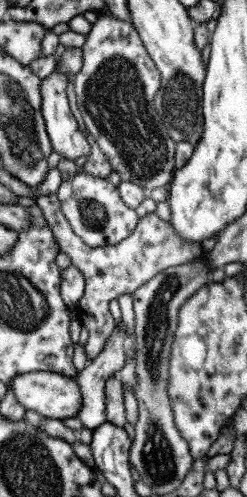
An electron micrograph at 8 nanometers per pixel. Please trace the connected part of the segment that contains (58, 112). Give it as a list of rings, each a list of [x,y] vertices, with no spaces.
[[[54,69],[46,78],[40,80],[39,93],[41,94],[41,115],[52,150],[58,152],[61,158],[81,163],[82,160],[88,156],[91,145],[78,129],[78,124],[74,117],[72,117],[70,109],[68,109],[68,101],[66,100],[64,88],[70,82],[70,79],[71,78],[64,76],[64,74],[58,74],[56,69]]]

